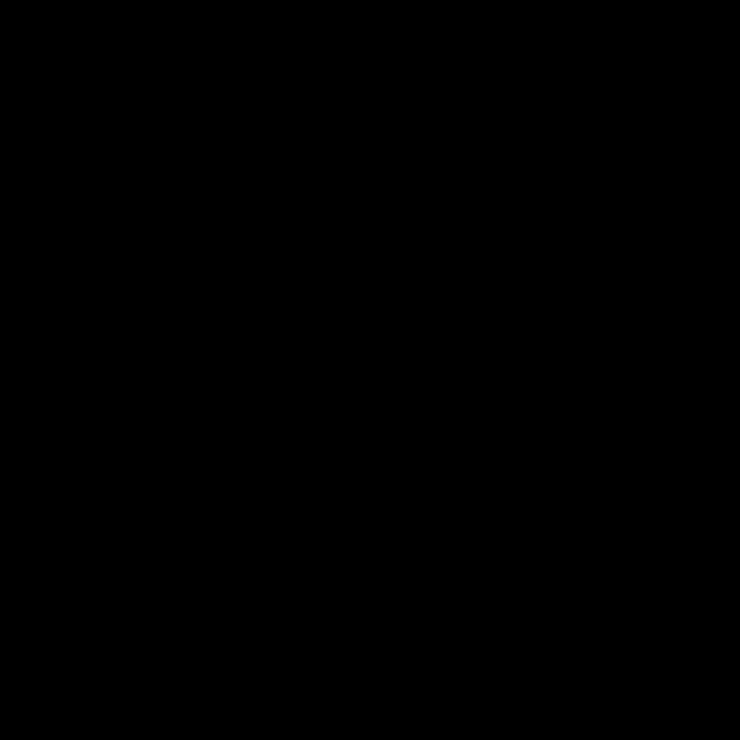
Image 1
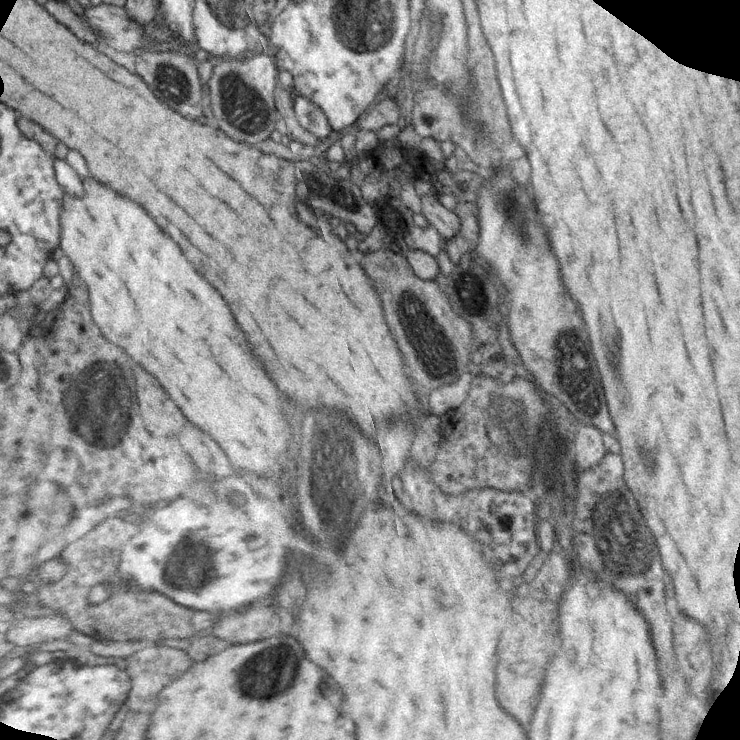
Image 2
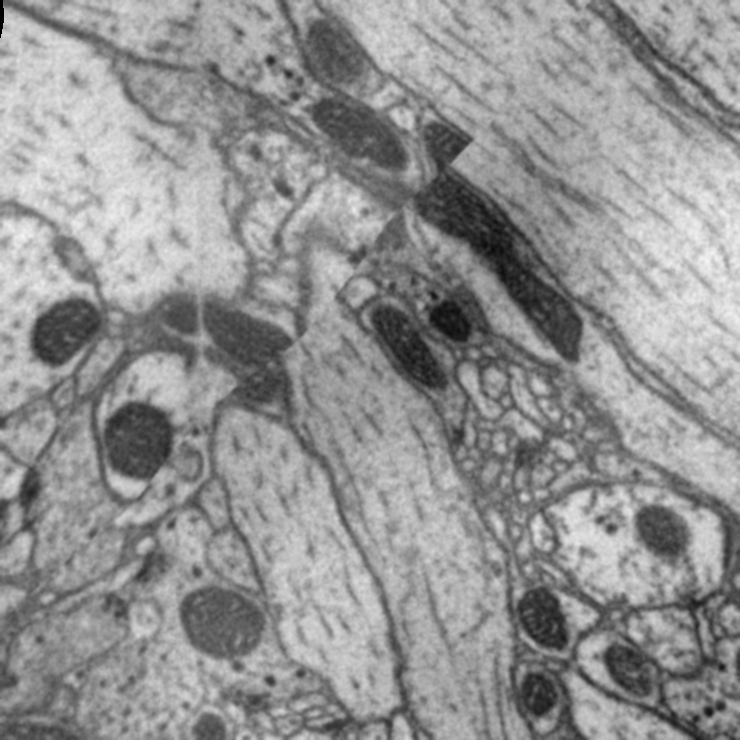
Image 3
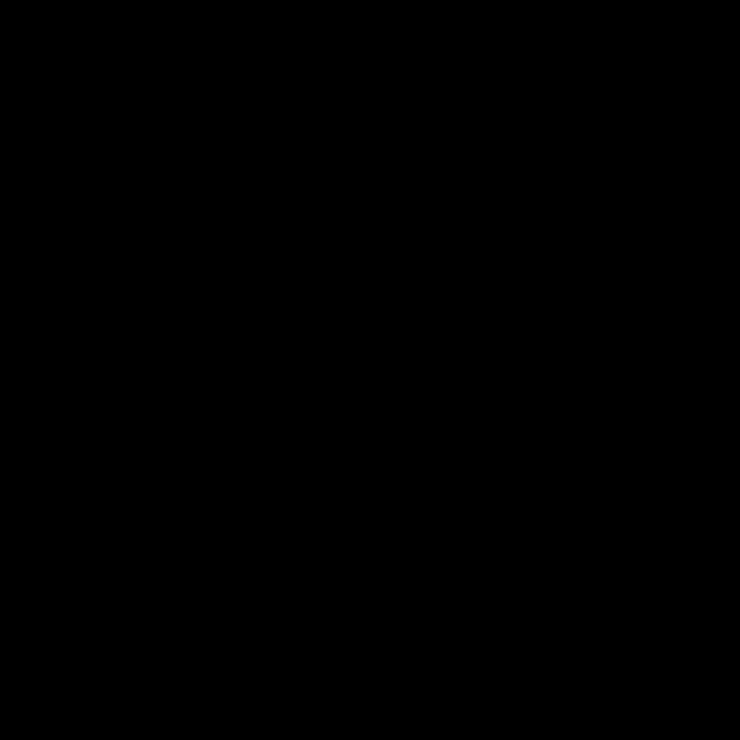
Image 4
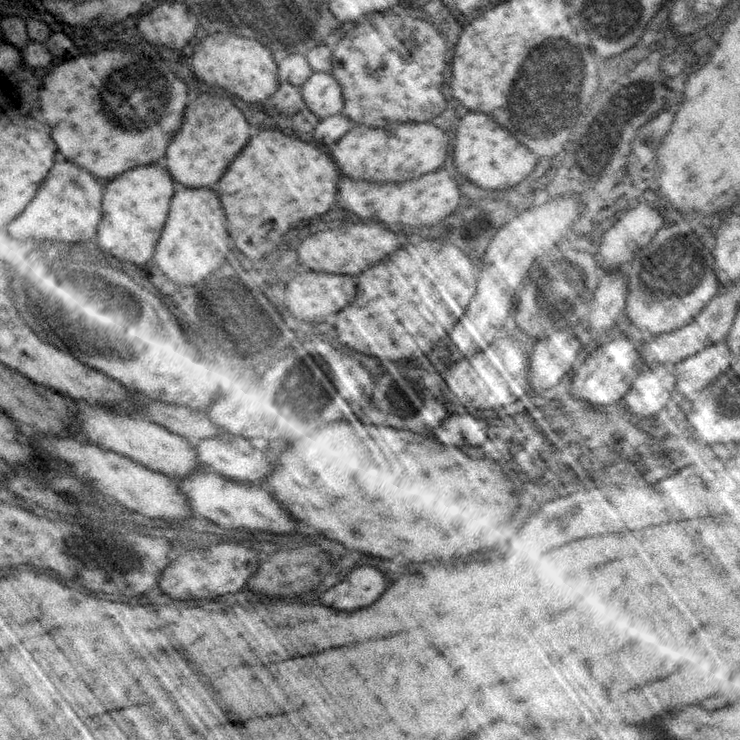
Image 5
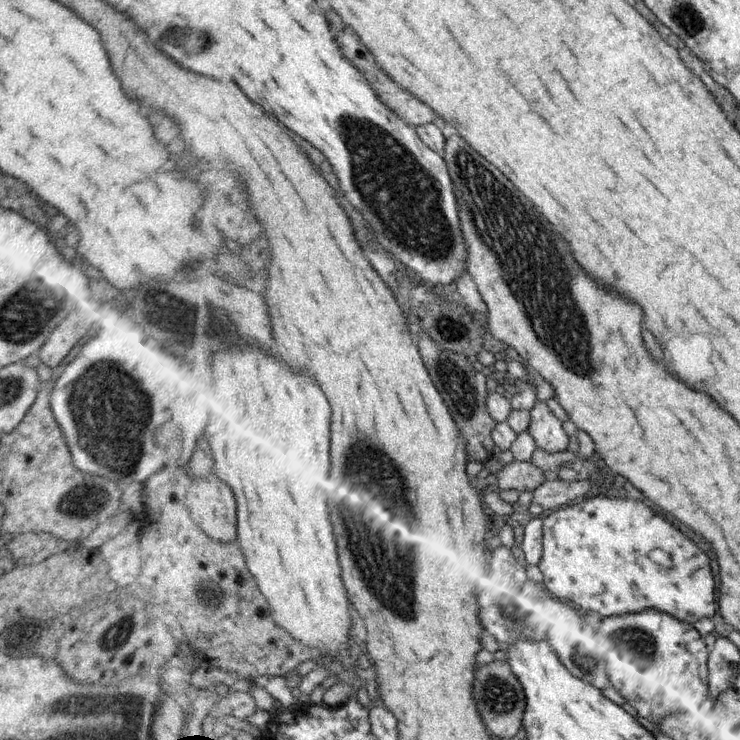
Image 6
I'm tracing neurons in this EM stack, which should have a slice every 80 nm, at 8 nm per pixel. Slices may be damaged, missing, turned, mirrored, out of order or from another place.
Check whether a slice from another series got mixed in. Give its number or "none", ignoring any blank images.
5

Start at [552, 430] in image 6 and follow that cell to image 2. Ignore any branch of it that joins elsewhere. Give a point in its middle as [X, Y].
[444, 222]

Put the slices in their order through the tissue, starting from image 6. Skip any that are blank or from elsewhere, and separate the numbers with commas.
6, 3, 2

